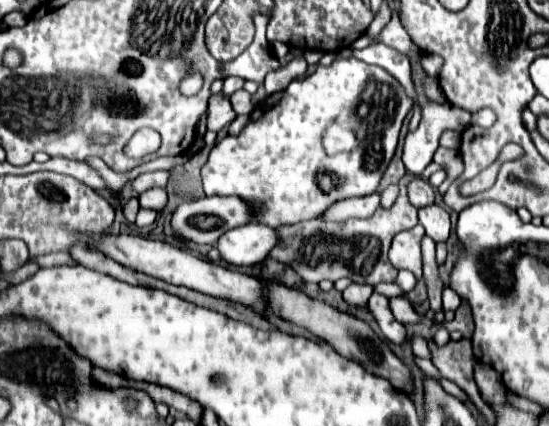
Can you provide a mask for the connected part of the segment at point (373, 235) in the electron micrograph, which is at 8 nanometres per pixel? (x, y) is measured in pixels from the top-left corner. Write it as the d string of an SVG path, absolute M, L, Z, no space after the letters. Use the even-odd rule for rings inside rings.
M405 174L399 182L401 192L393 208L381 208L371 218L349 218L347 222L325 222L323 218L313 218L289 226L279 226L279 242L269 252L269 258L291 266L305 282L335 282L339 278L351 278L357 284L371 286L377 286L379 282L391 282L393 264L387 258L391 240L397 232L417 224L417 208L409 202L407 196L407 184L415 178L415 174Z

